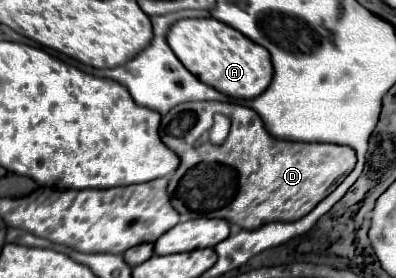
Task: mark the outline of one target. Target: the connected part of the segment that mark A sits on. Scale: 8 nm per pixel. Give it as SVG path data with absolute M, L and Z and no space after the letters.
M214 17L178 21L168 33L168 45L192 75L232 99L258 97L274 75L270 53L262 45Z

